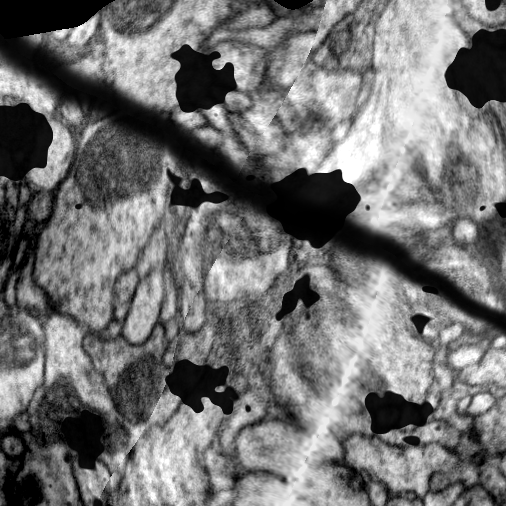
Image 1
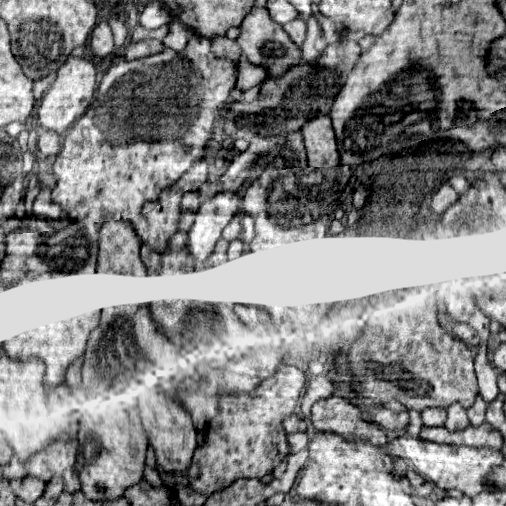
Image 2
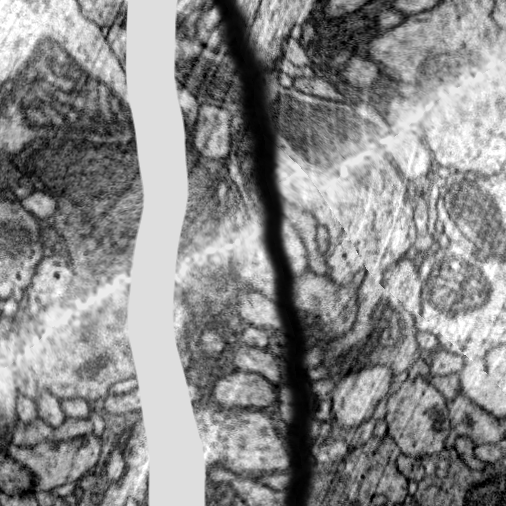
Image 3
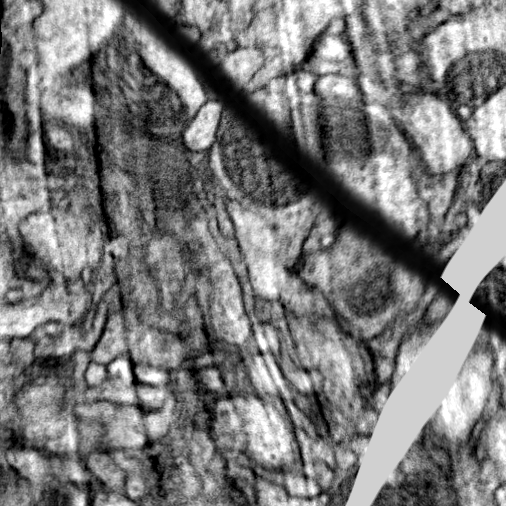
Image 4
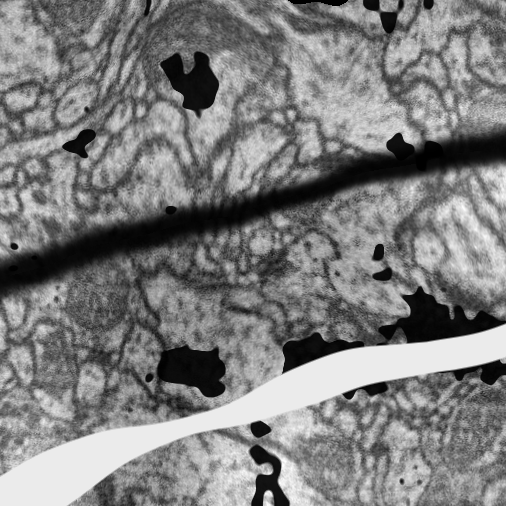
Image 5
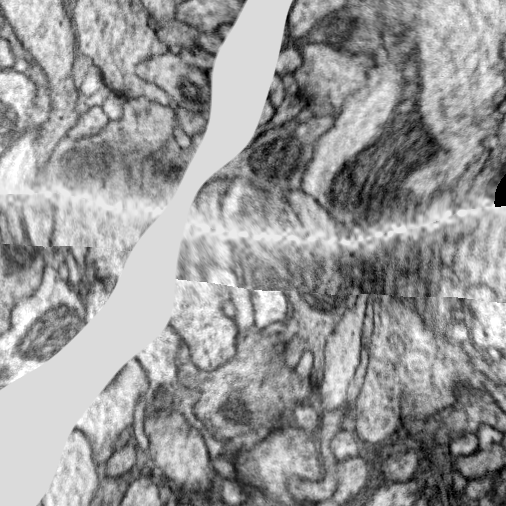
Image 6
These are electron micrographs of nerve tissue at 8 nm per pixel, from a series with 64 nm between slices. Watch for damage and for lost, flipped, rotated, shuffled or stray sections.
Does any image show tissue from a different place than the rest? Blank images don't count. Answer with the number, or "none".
5

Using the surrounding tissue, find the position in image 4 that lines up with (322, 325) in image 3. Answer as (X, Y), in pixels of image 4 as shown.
(395, 275)

